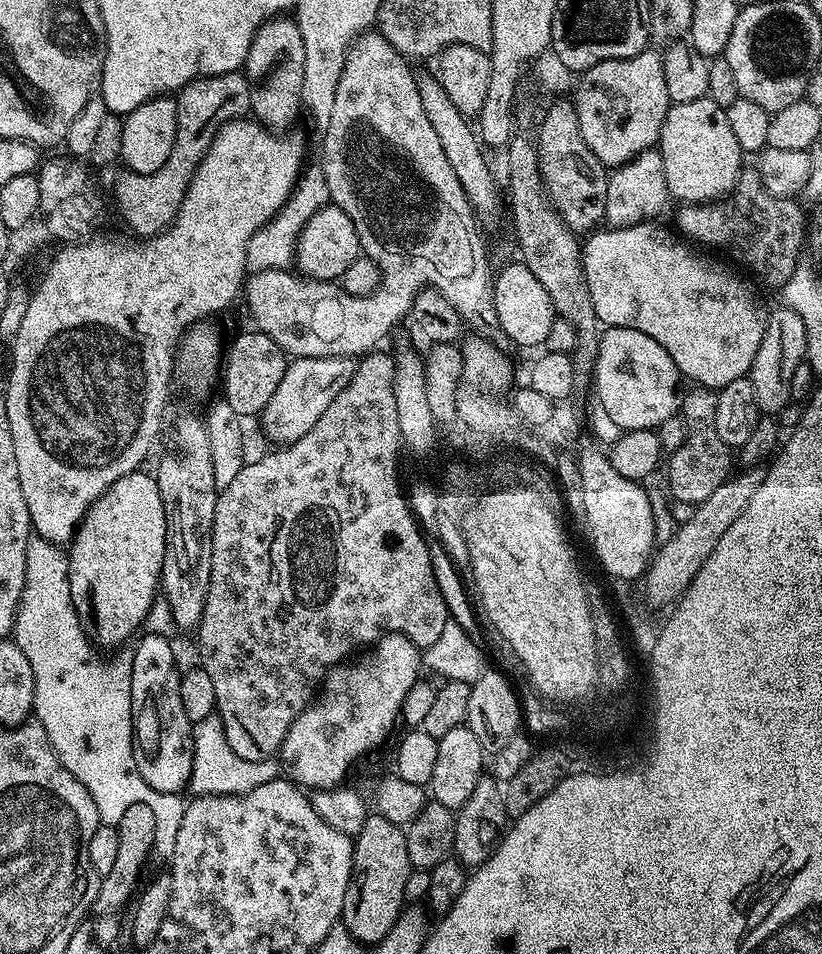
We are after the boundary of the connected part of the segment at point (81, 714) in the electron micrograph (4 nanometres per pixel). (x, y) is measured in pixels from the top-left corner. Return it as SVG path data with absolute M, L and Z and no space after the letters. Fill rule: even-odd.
M39 538L29 539L26 546L26 582L24 589L20 595L20 605L16 611L16 623L14 625L14 643L22 650L22 654L26 654L26 658L30 662L30 670L34 670L34 702L32 703L32 711L34 718L42 726L42 730L46 730L46 738L50 738L50 746L54 746L56 757L62 762L62 766L66 766L66 770L70 770L70 774L74 774L74 778L78 778L78 782L82 782L82 786L86 786L86 790L90 790L90 798L94 798L94 806L100 815L101 824L115 825L122 818L122 813L134 806L134 802L146 802L146 806L150 806L150 810L154 810L154 818L157 825L168 827L168 830L174 830L182 822L182 814L184 813L185 801L179 800L181 797L177 793L160 793L156 792L143 781L139 773L138 766L135 762L135 750L133 748L133 714L131 710L131 655L124 650L117 651L108 661L103 664L100 661L101 653L97 651L88 635L84 633L84 627L80 625L80 619L76 617L74 610L74 602L70 598L70 582L68 581L68 558L63 547L50 543L49 540Z

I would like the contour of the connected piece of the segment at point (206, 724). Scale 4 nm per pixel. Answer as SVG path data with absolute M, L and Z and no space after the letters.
M219 715L202 718L202 722L193 724L193 770L189 776L187 787L191 795L197 796L241 796L258 786L266 786L266 782L277 779L282 768L275 759L247 760L238 758L234 750L230 750L230 742L226 742L224 727Z

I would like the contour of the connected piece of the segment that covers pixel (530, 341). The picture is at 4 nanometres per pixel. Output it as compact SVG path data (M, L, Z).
M522 262L515 263L516 264L508 264L501 272L499 270L495 273L492 282L492 291L490 293L490 308L494 313L494 320L500 323L501 330L504 331L518 347L537 347L536 349L539 349L541 346L547 345L550 326L554 326L554 322L558 319L556 308L552 305L550 294L546 294L546 286L542 286L542 282L538 282L538 278L534 278L534 274L530 274L530 270Z

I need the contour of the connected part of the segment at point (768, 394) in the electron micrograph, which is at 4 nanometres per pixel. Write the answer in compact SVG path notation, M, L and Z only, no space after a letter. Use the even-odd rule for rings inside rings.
M777 306L772 313L767 313L762 334L762 346L758 346L758 354L754 354L750 379L754 386L756 407L764 414L776 414L790 404L790 377L800 364L805 363L806 329L802 319L794 310L785 306Z

